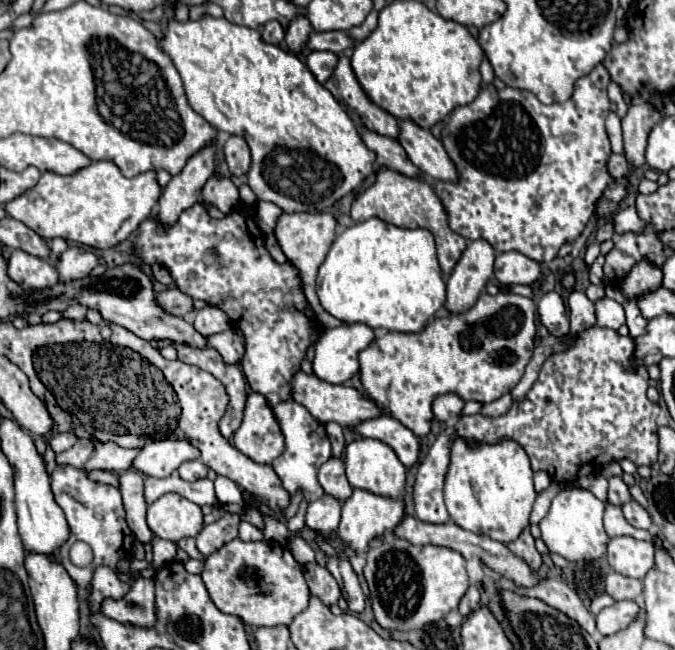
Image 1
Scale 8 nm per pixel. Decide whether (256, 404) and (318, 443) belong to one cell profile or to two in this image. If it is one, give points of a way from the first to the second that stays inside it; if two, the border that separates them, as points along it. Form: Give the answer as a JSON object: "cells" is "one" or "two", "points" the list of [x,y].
{"cells":"two","points":[[271,465],[284,452],[285,448],[284,437],[280,425],[274,416],[273,407]]}

